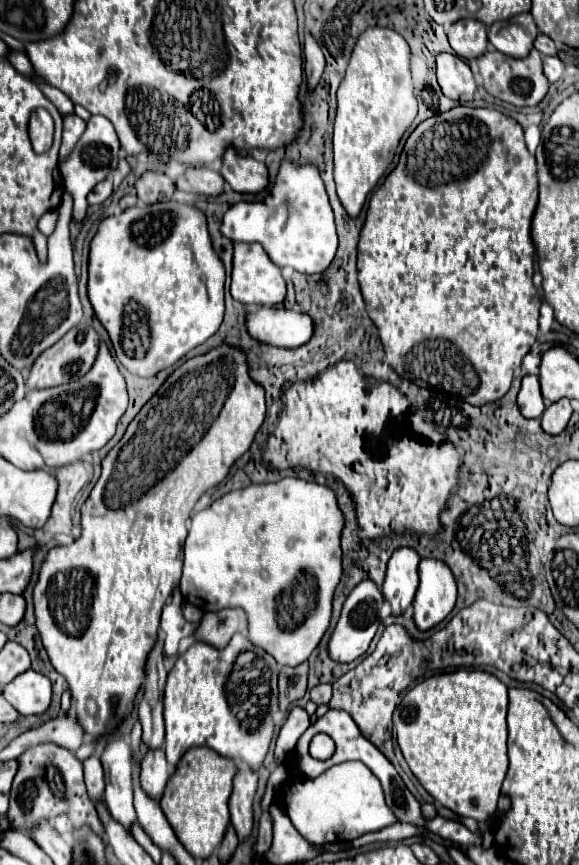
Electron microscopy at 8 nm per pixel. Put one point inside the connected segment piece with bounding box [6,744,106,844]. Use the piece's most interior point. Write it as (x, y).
(31, 799)

